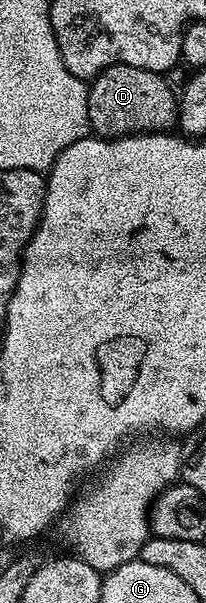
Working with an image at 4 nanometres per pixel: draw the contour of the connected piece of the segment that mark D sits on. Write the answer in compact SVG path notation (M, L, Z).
M114 64L94 77L88 88L88 118L93 135L117 138L140 132L165 132L178 122L178 96L170 89L165 75L127 64Z

